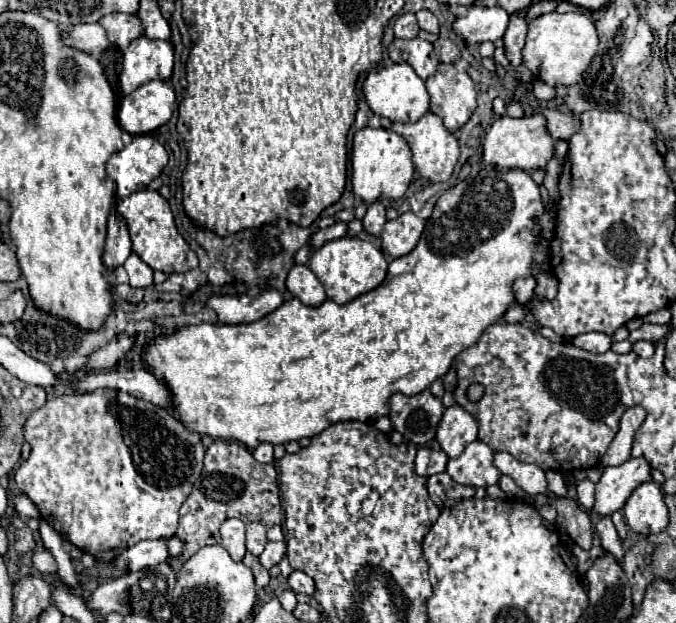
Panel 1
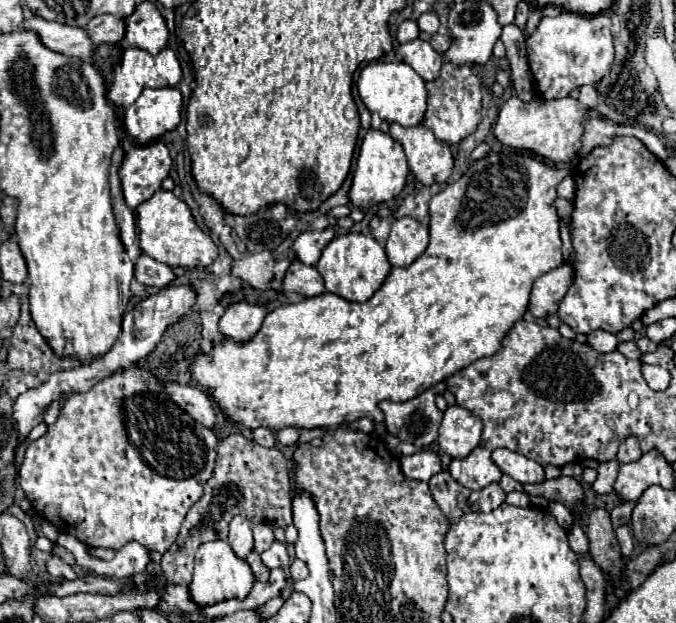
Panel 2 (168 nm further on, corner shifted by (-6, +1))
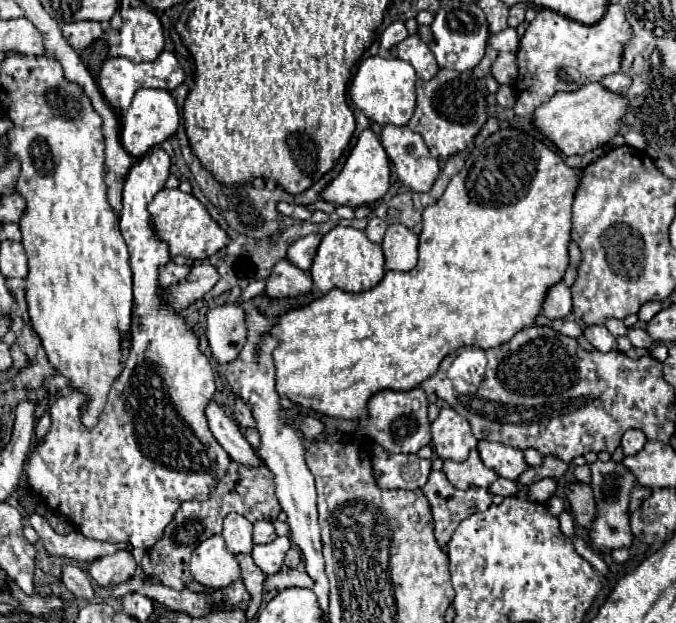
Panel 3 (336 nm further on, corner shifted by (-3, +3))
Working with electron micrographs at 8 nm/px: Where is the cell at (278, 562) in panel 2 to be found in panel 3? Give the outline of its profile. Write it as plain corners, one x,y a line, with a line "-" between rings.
286,536
276,538
270,544
264,546
254,546
252,550
252,558
256,562
256,566
264,572
264,574
276,574
282,564
284,564
284,554
290,550
290,540

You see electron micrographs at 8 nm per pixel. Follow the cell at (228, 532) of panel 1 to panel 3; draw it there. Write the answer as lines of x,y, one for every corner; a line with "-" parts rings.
228,514
224,518
222,536
226,540
226,548
232,554
252,552
252,524
240,514

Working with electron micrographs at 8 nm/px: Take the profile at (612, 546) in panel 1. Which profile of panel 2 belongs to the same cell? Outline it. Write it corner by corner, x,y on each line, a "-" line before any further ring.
619,502
613,510
611,510
611,520
613,520
613,526
619,528
621,524
627,524
631,520
631,512
635,508
637,502

